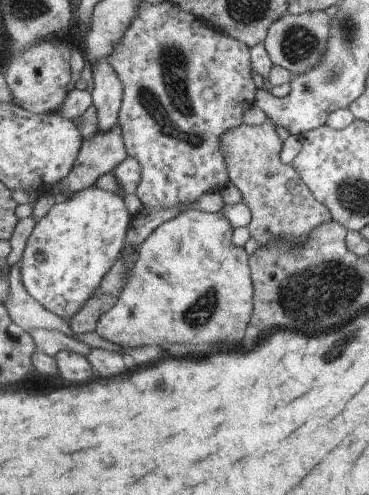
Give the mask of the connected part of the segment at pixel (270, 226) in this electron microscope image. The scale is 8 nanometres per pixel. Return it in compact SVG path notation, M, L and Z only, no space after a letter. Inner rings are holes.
M269 120L259 126L243 124L239 129L224 134L224 156L228 162L230 184L242 192L243 202L252 210L251 238L260 248L272 246L278 240L292 248L306 246L308 238L312 238L312 230L334 222L331 211L315 198L300 172L292 164L280 160L282 143L278 128Z

